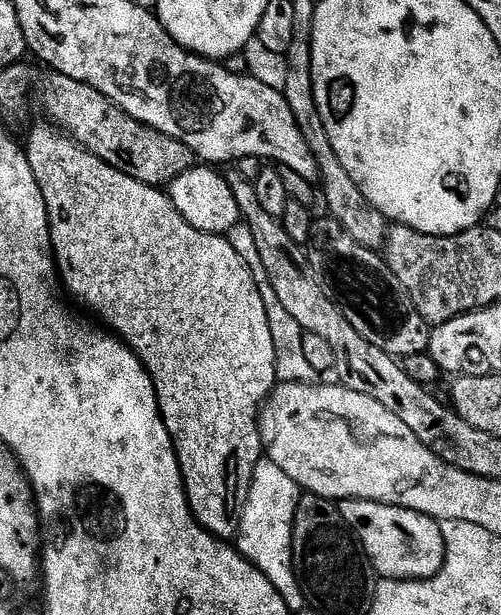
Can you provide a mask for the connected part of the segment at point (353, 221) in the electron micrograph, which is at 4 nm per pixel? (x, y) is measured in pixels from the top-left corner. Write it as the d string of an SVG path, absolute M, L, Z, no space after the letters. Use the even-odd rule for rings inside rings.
M300 21L295 26L295 36L292 39L292 48L287 55L289 65L288 80L285 82L283 95L288 101L289 108L296 123L300 126L300 131L304 134L304 141L312 150L314 160L317 161L319 182L326 197L328 213L340 224L341 230L347 235L355 237L366 237L362 235L385 236L388 230L388 220L386 215L380 213L378 209L371 205L362 193L359 186L352 181L344 165L340 164L340 159L332 147L332 141L328 138L328 131L321 120L320 111L316 106L315 87L312 85L311 57L312 57L312 25L309 21Z

